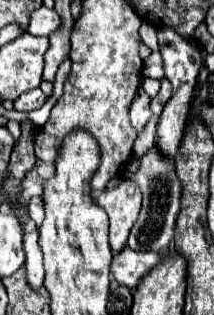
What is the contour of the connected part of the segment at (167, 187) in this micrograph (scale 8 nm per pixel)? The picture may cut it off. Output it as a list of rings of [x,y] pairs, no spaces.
[[[152,145],[142,157],[140,167],[136,173],[126,173],[126,179],[132,179],[140,191],[142,191],[142,209],[138,215],[136,225],[132,227],[132,233],[128,237],[128,247],[136,251],[156,251],[164,253],[168,251],[168,245],[174,237],[176,217],[180,211],[180,199],[182,199],[182,185],[174,169],[174,161],[164,157],[156,145]]]

